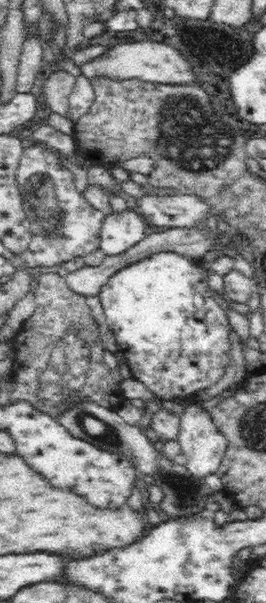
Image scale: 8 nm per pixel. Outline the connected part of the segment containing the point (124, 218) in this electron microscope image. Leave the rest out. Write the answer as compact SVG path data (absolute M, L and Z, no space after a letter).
M133 209L111 213L102 222L100 249L106 256L123 255L145 239L145 221Z

